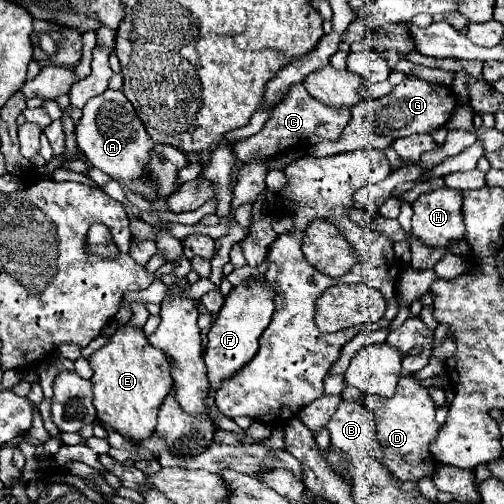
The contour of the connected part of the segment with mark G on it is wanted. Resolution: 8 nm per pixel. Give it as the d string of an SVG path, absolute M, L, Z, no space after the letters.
M409 73L409 79L399 83L389 95L355 105L351 109L351 121L345 127L343 135L337 141L317 143L311 149L311 155L313 157L331 157L331 155L339 155L339 153L347 153L347 151L355 151L355 149L363 149L363 147L375 147L375 149L385 151L391 145L375 145L375 135L399 139L399 137L407 137L407 135L415 135L415 133L431 133L447 123L455 105L457 105L457 99L447 87L425 83Z

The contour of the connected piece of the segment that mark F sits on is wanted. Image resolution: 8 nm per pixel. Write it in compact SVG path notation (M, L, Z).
M257 277L251 287L245 287L241 283L225 299L221 311L217 313L215 323L211 325L207 333L209 343L205 351L205 367L207 367L207 379L209 379L211 393L219 391L219 387L223 385L223 381L227 381L227 377L235 375L235 371L243 369L253 359L253 355L257 355L259 337L271 323L271 315L275 311L271 293L273 291L265 285L265 281Z

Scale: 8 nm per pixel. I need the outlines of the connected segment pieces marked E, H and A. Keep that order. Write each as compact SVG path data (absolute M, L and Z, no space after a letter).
M123 325L117 329L117 333L111 337L107 345L103 345L91 355L89 363L91 363L91 369L95 371L93 373L93 395L95 395L93 405L97 409L97 421L103 427L111 427L115 433L119 433L129 443L141 443L143 439L147 439L147 435L151 437L157 425L157 407L161 405L161 401L173 387L173 379L171 379L171 373L165 361L165 353L149 345L141 329Z
M447 185L419 195L413 203L413 235L429 247L447 247L453 239L463 239L463 191Z
M107 89L107 91L103 91L103 95L89 99L81 111L83 111L83 115L75 127L75 135L77 135L77 145L87 155L89 163L93 167L105 171L113 179L123 179L135 193L143 195L145 199L155 201L153 199L155 195L151 195L155 191L151 187L145 189L139 183L137 185L131 183L133 179L143 177L143 167L147 165L149 151L155 147L155 143L149 139L141 119L137 117L133 105L125 99L123 91Z

